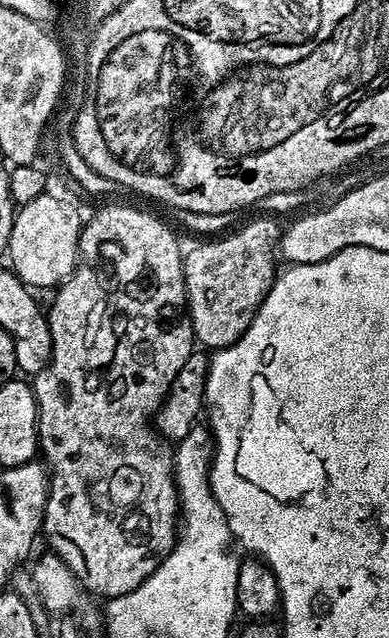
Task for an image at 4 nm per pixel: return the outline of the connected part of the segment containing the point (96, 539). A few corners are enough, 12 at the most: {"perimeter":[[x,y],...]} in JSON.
{"perimeter":[[81,228],[33,375],[41,533],[102,600],[180,529],[152,425],[196,350],[184,249]]}

